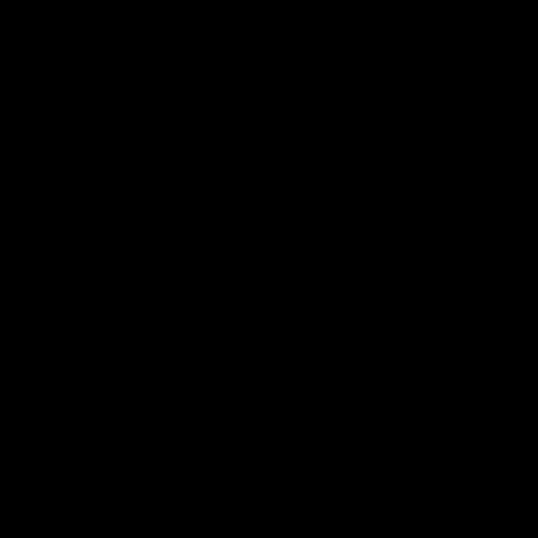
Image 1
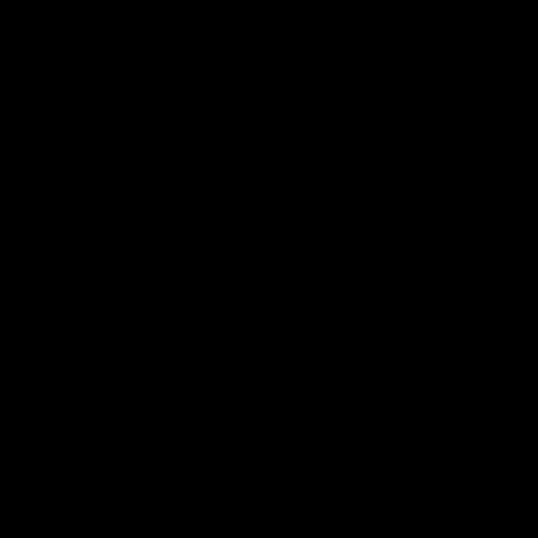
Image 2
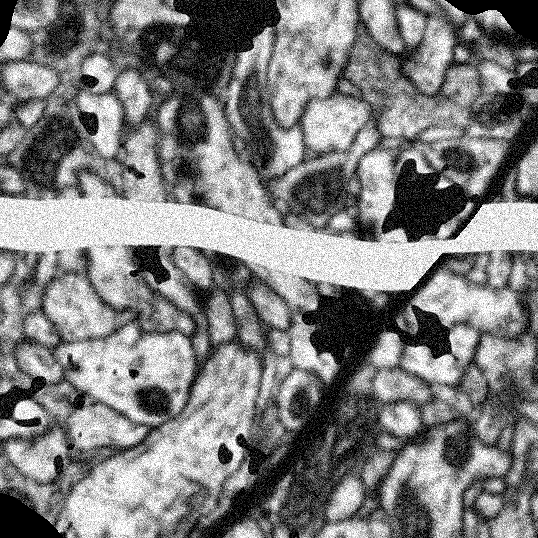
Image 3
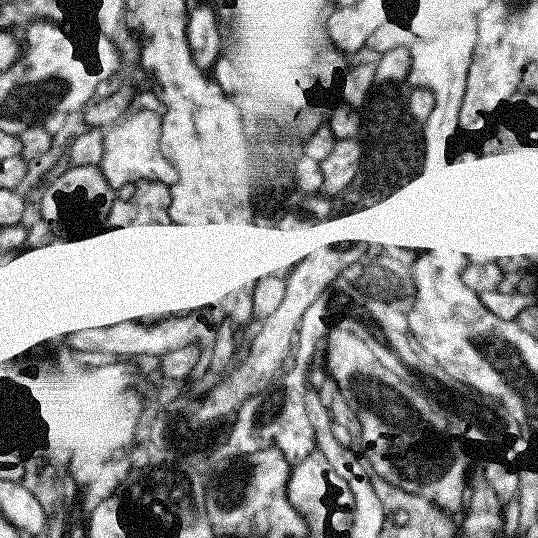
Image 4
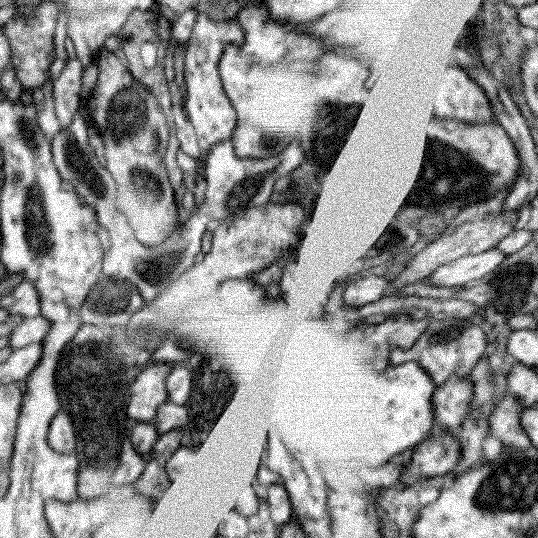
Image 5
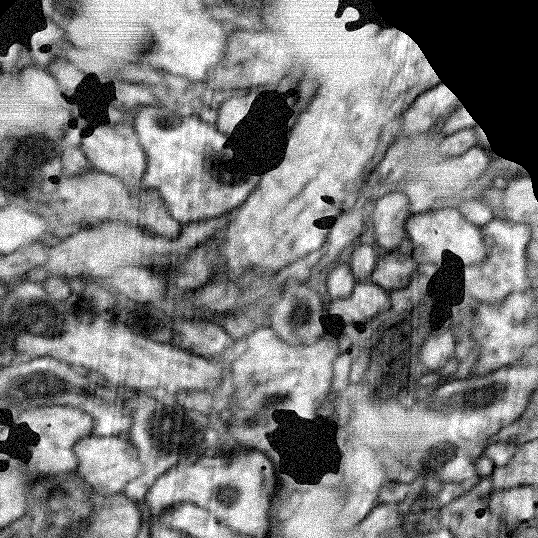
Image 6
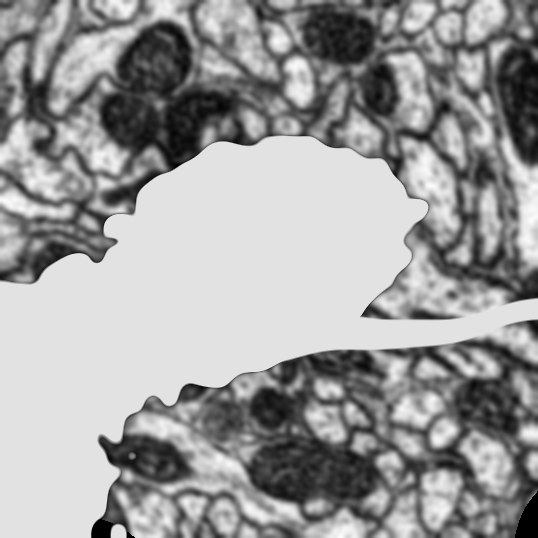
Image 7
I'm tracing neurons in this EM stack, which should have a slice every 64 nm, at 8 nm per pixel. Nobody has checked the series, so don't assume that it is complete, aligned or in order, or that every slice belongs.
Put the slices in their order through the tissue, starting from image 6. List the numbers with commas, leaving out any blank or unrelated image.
6, 3, 5, 4, 7

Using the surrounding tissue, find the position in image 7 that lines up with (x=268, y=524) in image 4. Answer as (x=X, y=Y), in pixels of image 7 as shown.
(x=68, y=121)

